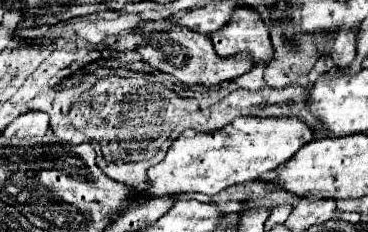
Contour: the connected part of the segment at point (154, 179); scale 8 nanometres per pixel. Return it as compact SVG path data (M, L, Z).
M244 116L232 120L224 130L212 134L202 134L194 130L184 130L172 146L168 148L166 158L148 168L148 188L132 196L132 204L140 204L150 198L162 196L182 196L192 192L218 194L220 190L250 180L270 180L274 170L288 162L306 142L314 138L312 130L298 118L256 118Z

